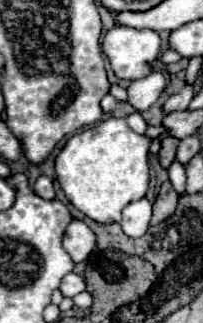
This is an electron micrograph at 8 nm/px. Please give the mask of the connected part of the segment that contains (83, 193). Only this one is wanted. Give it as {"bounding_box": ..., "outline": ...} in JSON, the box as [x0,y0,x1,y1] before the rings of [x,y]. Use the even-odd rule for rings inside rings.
{"bounding_box":[55,117,149,223],"outline":[[[109,117],[95,127],[83,129],[81,133],[75,133],[73,137],[67,139],[63,145],[61,153],[55,157],[55,173],[59,179],[59,185],[71,205],[85,213],[89,219],[97,223],[119,223],[121,221],[121,211],[127,203],[137,201],[145,197],[147,187],[149,187],[149,137],[139,135],[129,125],[125,119],[115,119]]]}

